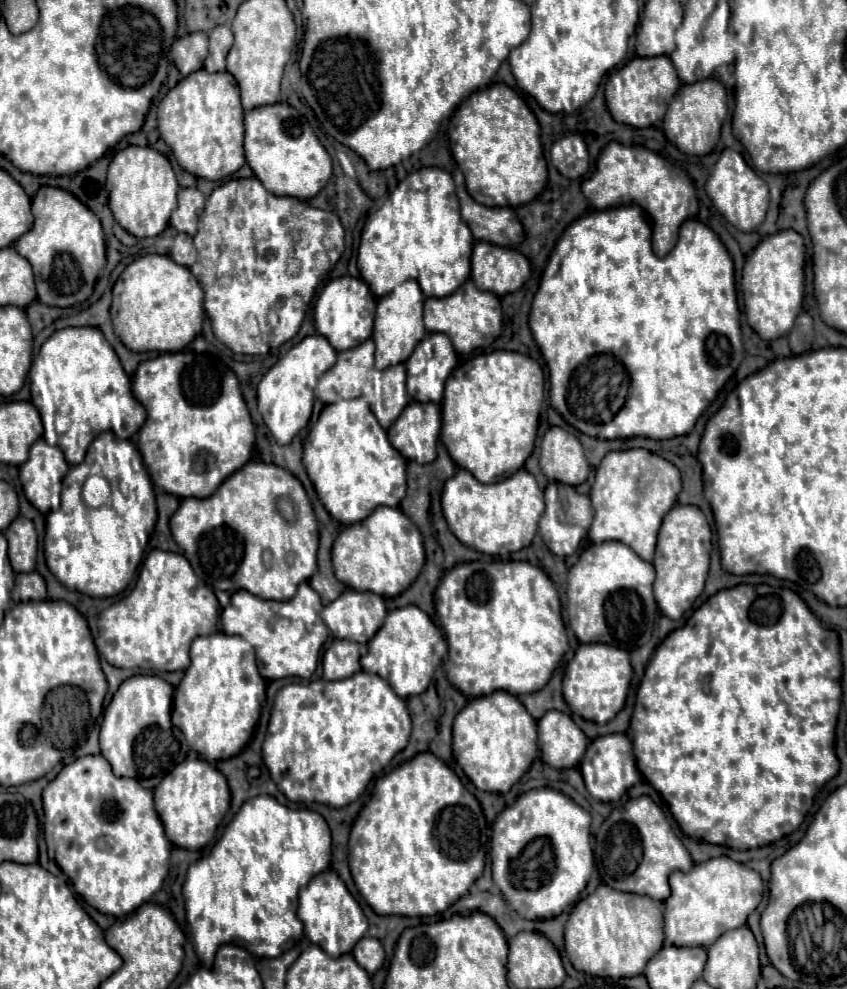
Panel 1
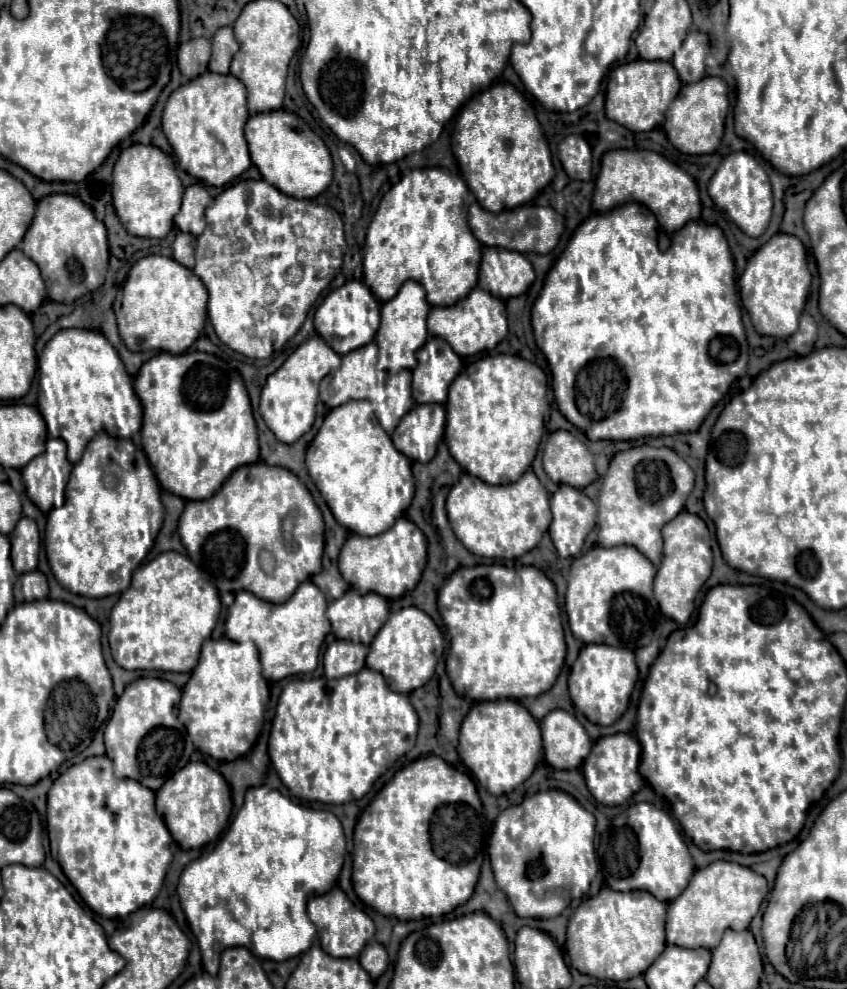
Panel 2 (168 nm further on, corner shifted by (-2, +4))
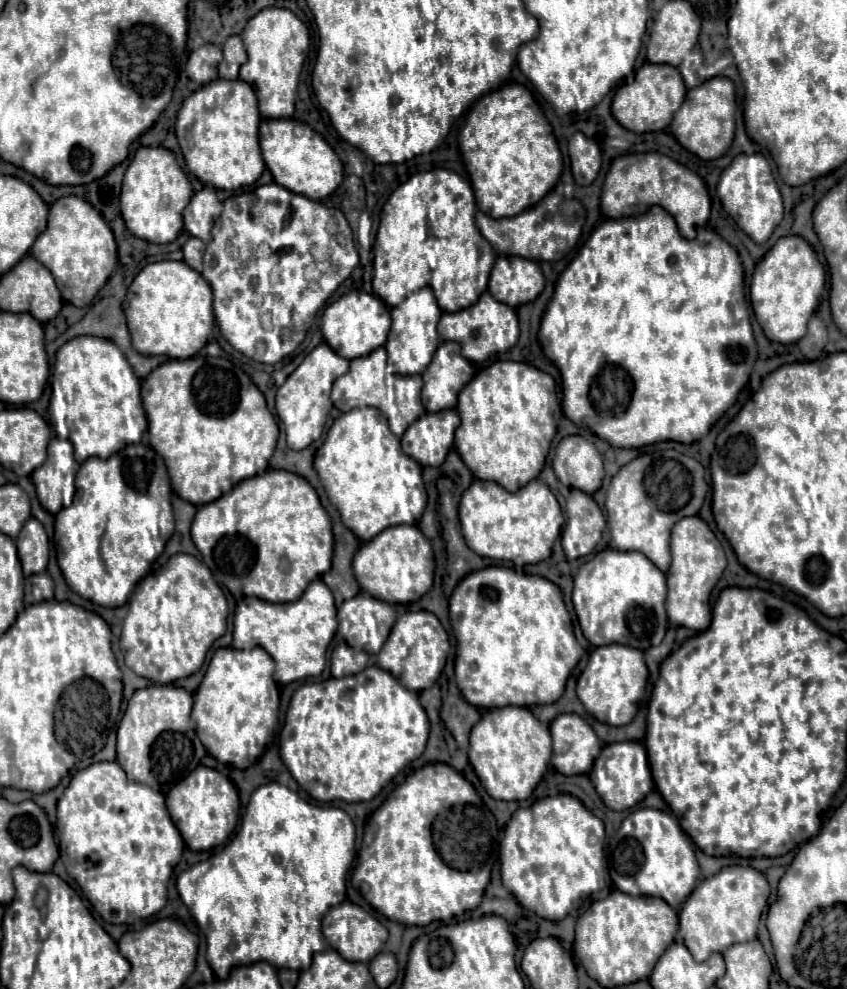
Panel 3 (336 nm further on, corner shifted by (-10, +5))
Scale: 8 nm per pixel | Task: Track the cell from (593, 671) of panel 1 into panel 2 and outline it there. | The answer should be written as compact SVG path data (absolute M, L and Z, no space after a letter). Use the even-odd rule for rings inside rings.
M587 644L569 674L569 694L575 708L587 716L587 720L609 726L623 716L629 706L629 696L637 680L635 654L627 648L615 648L609 644Z

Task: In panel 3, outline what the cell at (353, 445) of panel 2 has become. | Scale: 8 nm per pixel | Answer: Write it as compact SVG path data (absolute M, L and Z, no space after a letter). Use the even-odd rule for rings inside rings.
M357 407L339 415L333 421L323 445L315 453L315 471L329 495L329 501L341 513L343 525L349 527L363 541L373 539L379 531L387 527L417 523L427 503L427 493L421 479L421 465L415 463L415 459L403 455L399 437L391 433L387 417L375 407Z

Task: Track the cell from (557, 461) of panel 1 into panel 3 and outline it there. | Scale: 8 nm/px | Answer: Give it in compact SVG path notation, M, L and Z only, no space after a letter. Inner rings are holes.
M569 435L555 449L553 471L563 485L595 493L603 481L603 459L591 441Z

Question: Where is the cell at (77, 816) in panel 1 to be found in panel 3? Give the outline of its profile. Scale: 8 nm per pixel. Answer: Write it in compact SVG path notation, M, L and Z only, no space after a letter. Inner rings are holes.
M117 761L93 763L73 775L57 801L57 827L67 841L67 873L77 881L83 895L107 923L131 925L163 909L167 903L169 877L183 853L183 837L171 823L165 809L165 797L159 791L147 785L129 783Z

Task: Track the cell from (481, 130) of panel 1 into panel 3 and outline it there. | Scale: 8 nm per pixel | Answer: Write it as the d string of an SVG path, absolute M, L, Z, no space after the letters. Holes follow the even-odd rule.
M517 83L505 85L475 101L461 131L459 145L475 189L477 207L493 219L519 215L539 203L555 187L563 169L551 125L533 95Z

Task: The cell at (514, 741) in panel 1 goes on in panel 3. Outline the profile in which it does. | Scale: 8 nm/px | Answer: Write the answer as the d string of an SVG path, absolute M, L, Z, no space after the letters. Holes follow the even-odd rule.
M527 707L487 709L471 729L469 763L493 799L521 801L541 781L551 757L549 725L541 723Z

